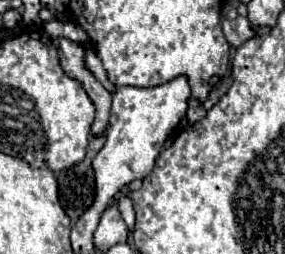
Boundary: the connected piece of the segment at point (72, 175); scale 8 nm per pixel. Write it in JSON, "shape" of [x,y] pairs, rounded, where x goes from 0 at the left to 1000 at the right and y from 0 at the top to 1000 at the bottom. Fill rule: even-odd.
{"shape":[[[365,535],[316,543],[302,622],[281,646],[196,685],[204,740],[211,740],[211,795],[253,874],[267,874],[281,843],[330,787],[330,693],[316,646],[358,575],[365,575]]]}

